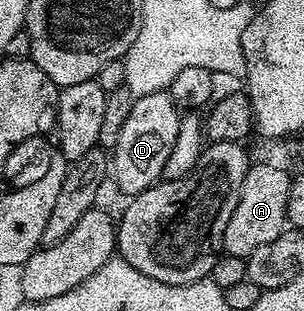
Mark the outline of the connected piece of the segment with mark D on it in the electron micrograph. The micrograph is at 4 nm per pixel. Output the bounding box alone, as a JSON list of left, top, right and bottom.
[109,91,181,197]

